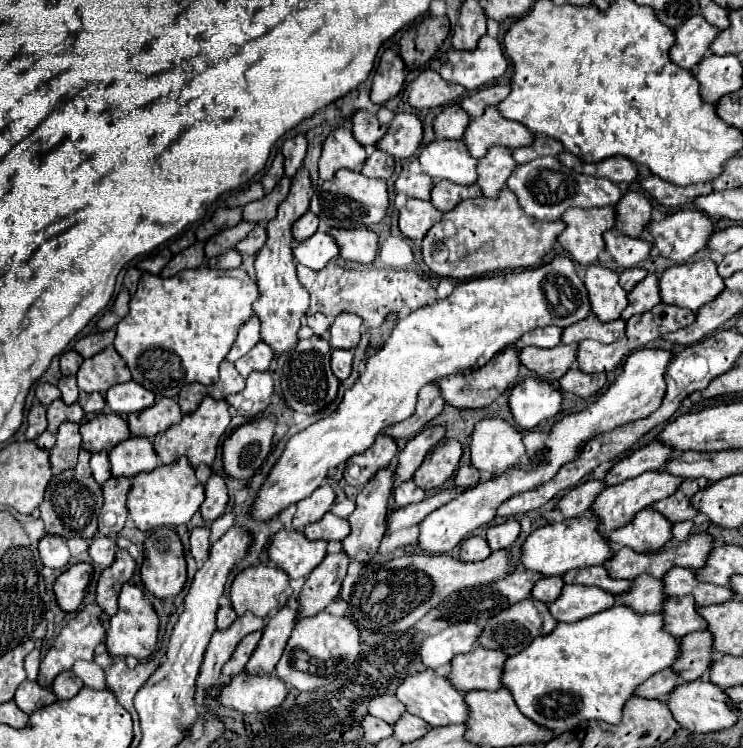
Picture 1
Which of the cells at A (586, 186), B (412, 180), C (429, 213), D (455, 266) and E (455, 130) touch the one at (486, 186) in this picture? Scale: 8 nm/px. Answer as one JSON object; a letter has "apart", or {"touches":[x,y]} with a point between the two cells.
{"A":{"touches":[510,175]},"B":"apart","C":"apart","D":{"touches":[494,197]},"E":"apart"}

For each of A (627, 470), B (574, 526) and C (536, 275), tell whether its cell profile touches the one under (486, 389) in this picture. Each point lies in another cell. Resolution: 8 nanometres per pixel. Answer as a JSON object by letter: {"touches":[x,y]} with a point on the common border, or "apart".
{"A":"apart","B":"apart","C":{"touches":[475,368]}}

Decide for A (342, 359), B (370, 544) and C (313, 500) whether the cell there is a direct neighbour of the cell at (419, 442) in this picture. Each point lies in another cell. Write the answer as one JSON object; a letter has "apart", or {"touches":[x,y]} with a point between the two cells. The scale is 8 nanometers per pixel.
{"A":"apart","B":{"touches":[394,476]},"C":"apart"}

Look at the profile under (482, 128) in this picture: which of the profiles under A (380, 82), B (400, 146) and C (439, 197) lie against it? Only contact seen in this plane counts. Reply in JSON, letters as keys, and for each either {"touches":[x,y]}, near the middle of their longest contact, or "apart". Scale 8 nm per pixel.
{"A":"apart","B":"apart","C":"apart"}

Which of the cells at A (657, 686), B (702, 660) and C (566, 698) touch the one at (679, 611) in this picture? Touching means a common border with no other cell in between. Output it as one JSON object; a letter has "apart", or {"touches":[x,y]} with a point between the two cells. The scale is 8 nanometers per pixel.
{"A":"apart","B":{"touches":[691,632]},"C":{"touches":[664,628]}}

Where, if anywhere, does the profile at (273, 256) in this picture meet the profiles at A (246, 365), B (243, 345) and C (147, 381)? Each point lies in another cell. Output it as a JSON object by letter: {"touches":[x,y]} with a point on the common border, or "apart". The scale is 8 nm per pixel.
{"A":{"touches":[269,345]},"B":{"touches":[260,324]},"C":{"touches":[257,296]}}

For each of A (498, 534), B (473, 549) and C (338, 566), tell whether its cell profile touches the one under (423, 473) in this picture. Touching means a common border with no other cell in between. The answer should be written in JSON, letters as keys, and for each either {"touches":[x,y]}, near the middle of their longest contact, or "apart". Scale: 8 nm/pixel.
{"A":"apart","B":"apart","C":"apart"}

